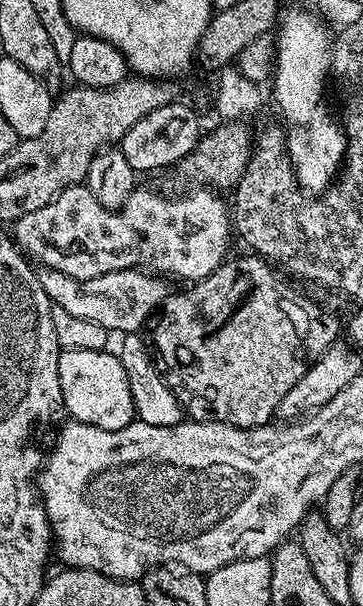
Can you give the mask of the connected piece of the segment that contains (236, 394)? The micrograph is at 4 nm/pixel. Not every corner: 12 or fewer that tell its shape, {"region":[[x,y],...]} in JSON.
{"region":[[258,254],[161,305],[195,422],[259,428],[341,320]]}

